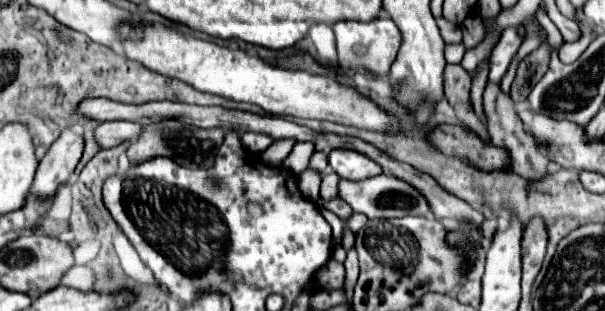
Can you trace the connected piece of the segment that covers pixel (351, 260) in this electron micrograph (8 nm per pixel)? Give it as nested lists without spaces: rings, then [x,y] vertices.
[[[349,248],[349,250],[347,250],[345,270],[347,270],[347,282],[345,282],[345,288],[349,290],[349,294],[353,294],[353,286],[355,286],[357,276],[359,276],[359,260],[357,260],[357,250],[355,250],[355,248]]]

